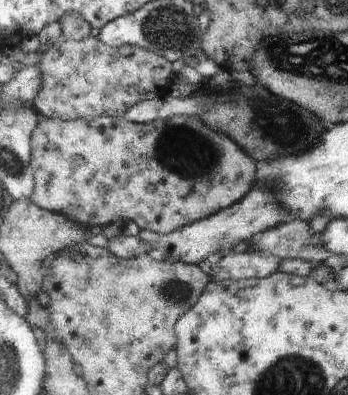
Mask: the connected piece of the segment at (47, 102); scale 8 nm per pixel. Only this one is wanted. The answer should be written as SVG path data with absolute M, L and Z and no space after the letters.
M96 36L82 41L67 39L58 42L37 65L41 65L44 72L44 89L32 105L43 117L66 121L94 119L105 114L105 110L111 116L123 116L139 102L169 95L171 86L179 80L173 70L173 62L165 55L137 45L112 47Z

